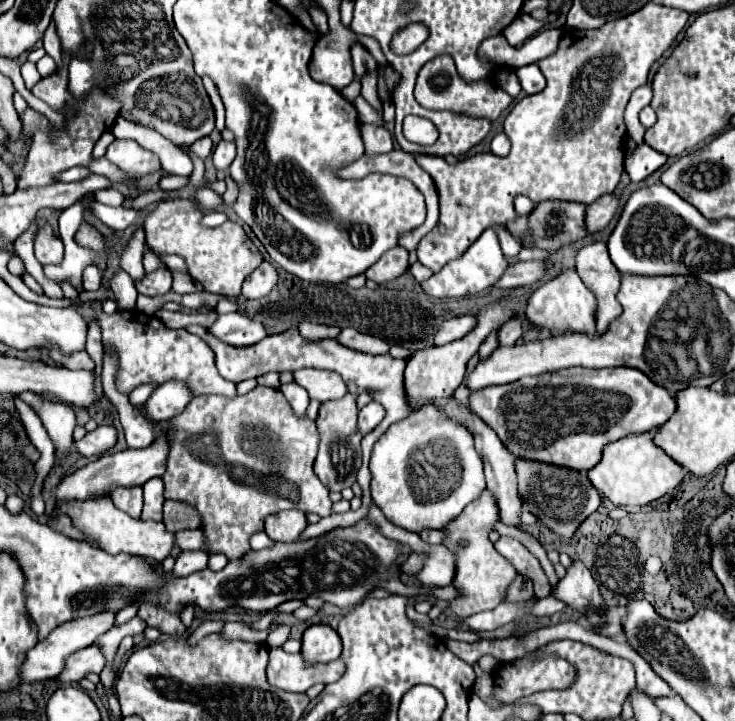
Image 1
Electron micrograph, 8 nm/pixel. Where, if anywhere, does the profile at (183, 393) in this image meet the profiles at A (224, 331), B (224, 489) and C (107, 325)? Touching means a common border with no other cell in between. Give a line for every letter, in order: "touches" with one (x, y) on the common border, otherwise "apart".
A: apart
B: touches (175, 415)
C: touches (183, 382)

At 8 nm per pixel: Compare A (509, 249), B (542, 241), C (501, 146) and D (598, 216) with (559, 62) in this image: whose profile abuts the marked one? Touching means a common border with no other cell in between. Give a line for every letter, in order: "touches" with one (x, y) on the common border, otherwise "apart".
A: touches (499, 223)
B: touches (563, 200)
C: touches (510, 147)
D: touches (599, 197)

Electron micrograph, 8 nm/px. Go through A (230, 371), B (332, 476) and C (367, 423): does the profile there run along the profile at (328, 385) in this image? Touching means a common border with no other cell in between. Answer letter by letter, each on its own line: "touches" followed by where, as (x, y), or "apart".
A: touches (329, 370)
B: touches (334, 399)
C: apart

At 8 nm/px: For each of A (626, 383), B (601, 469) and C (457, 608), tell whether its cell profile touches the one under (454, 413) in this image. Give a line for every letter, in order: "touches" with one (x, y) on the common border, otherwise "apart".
A: touches (492, 429)
B: apart
C: touches (496, 502)

